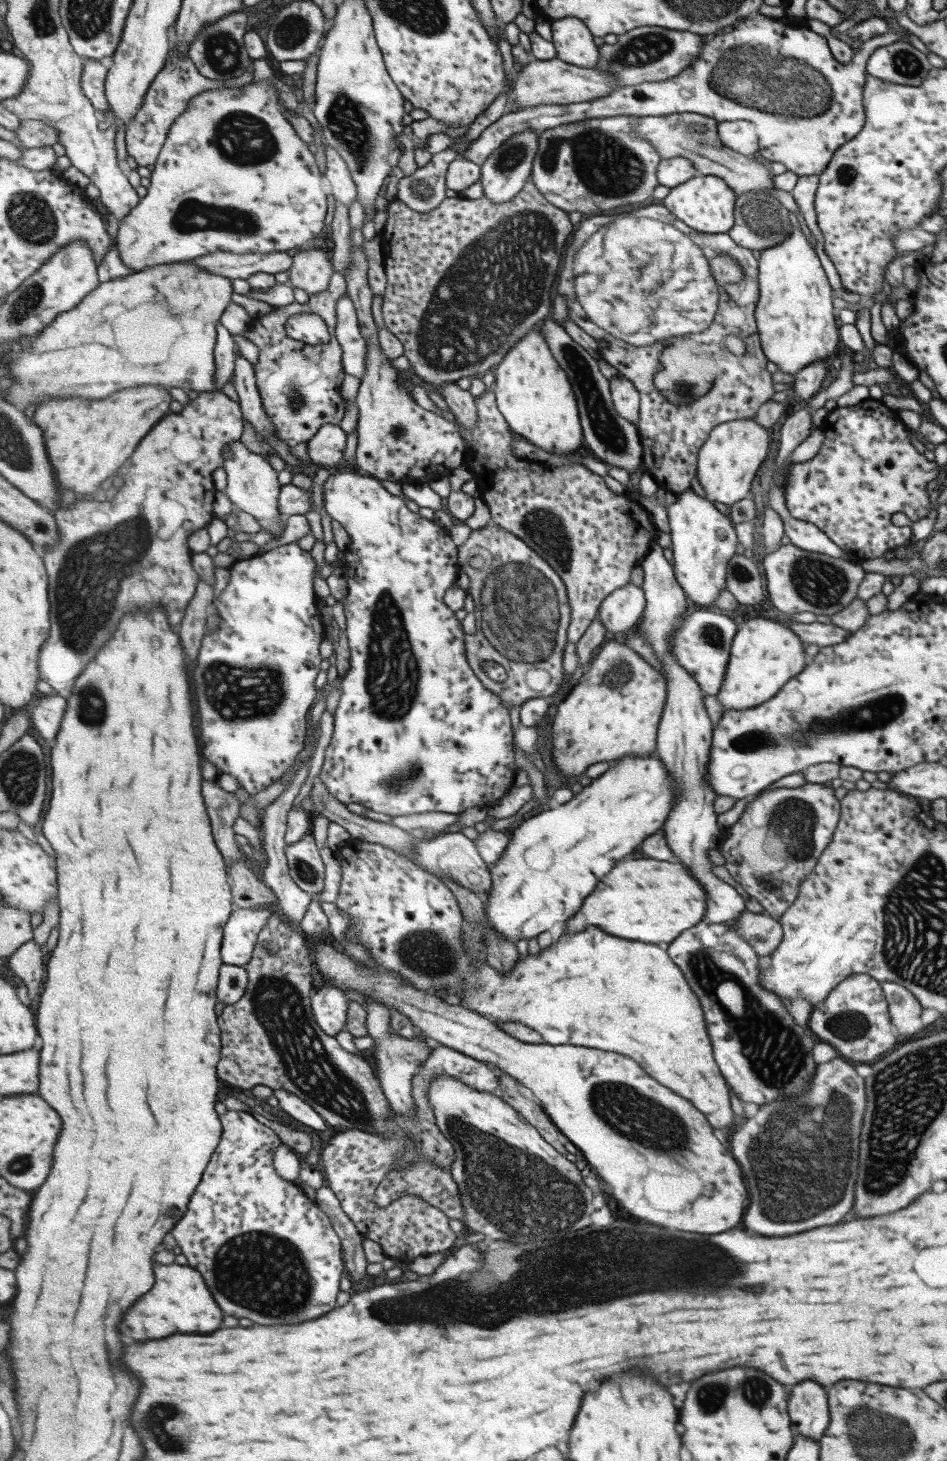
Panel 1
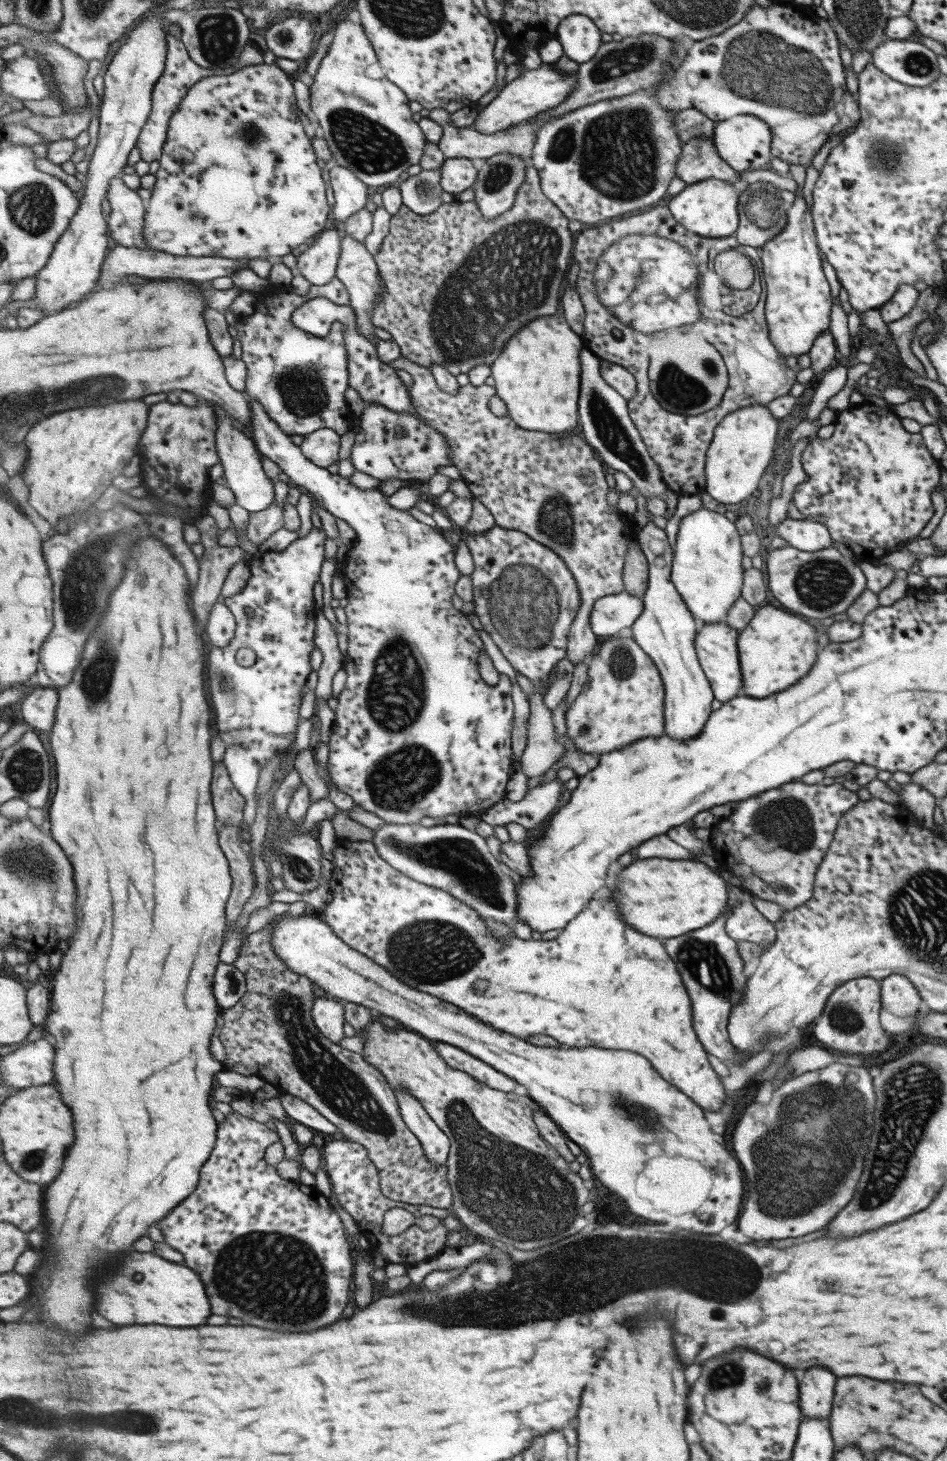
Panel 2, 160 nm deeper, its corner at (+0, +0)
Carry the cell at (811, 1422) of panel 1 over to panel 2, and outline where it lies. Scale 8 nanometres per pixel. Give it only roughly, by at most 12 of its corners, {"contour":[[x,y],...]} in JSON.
{"contour":[[813,1366],[799,1380],[803,1419],[827,1418],[835,1376]]}

